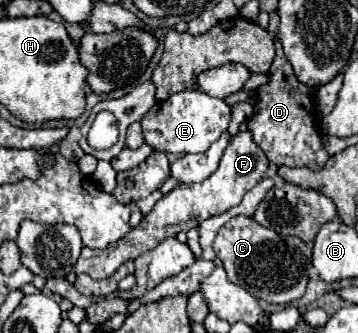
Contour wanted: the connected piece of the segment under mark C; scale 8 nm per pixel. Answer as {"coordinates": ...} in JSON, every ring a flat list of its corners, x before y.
{"coordinates":[[233,217,227,221,213,243,231,283,247,289,257,299,285,305,303,297,311,269,311,245,299,237,285,237,259,225,251,217]]}

